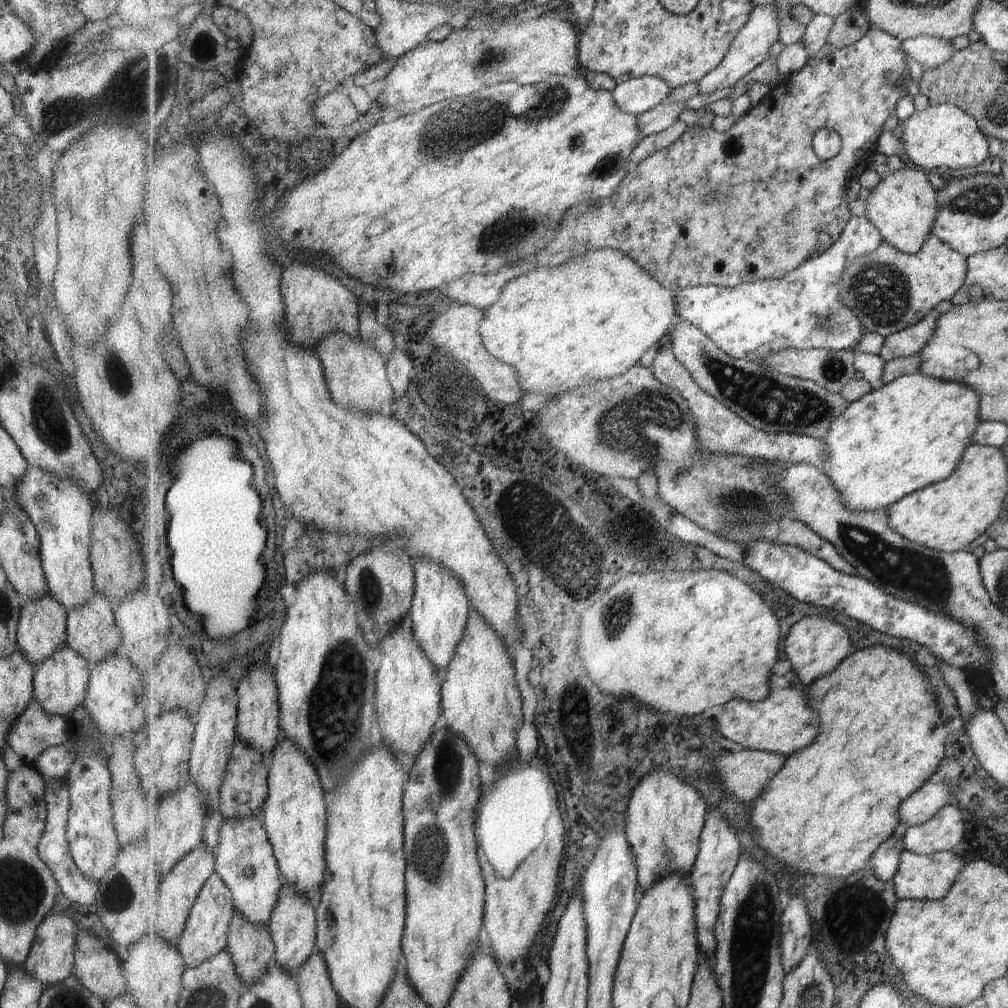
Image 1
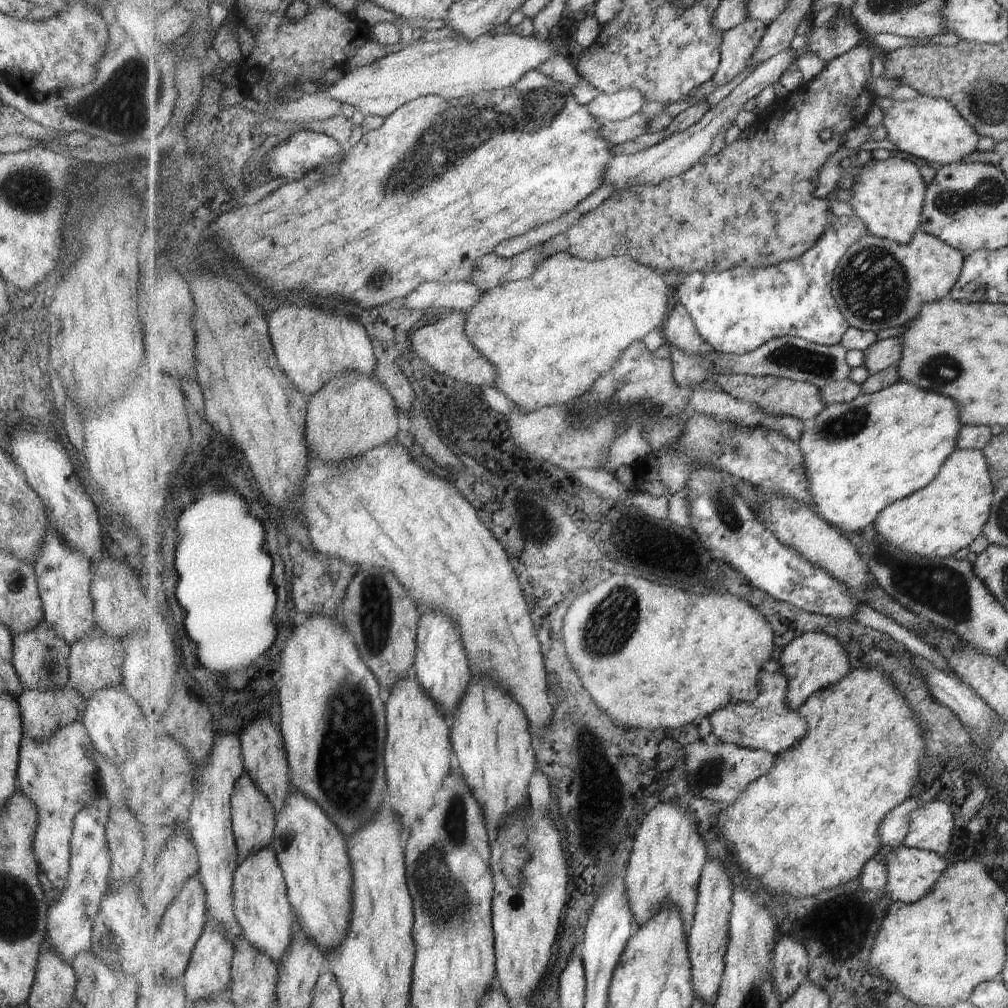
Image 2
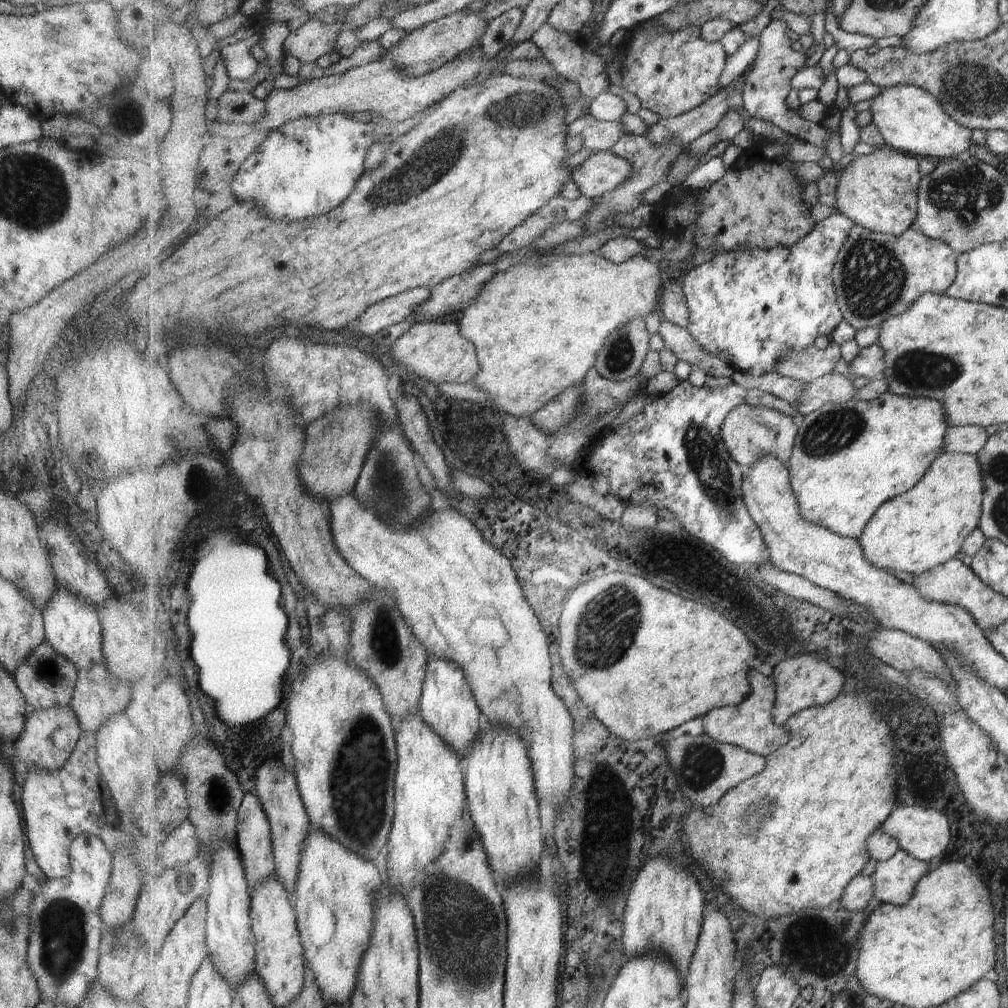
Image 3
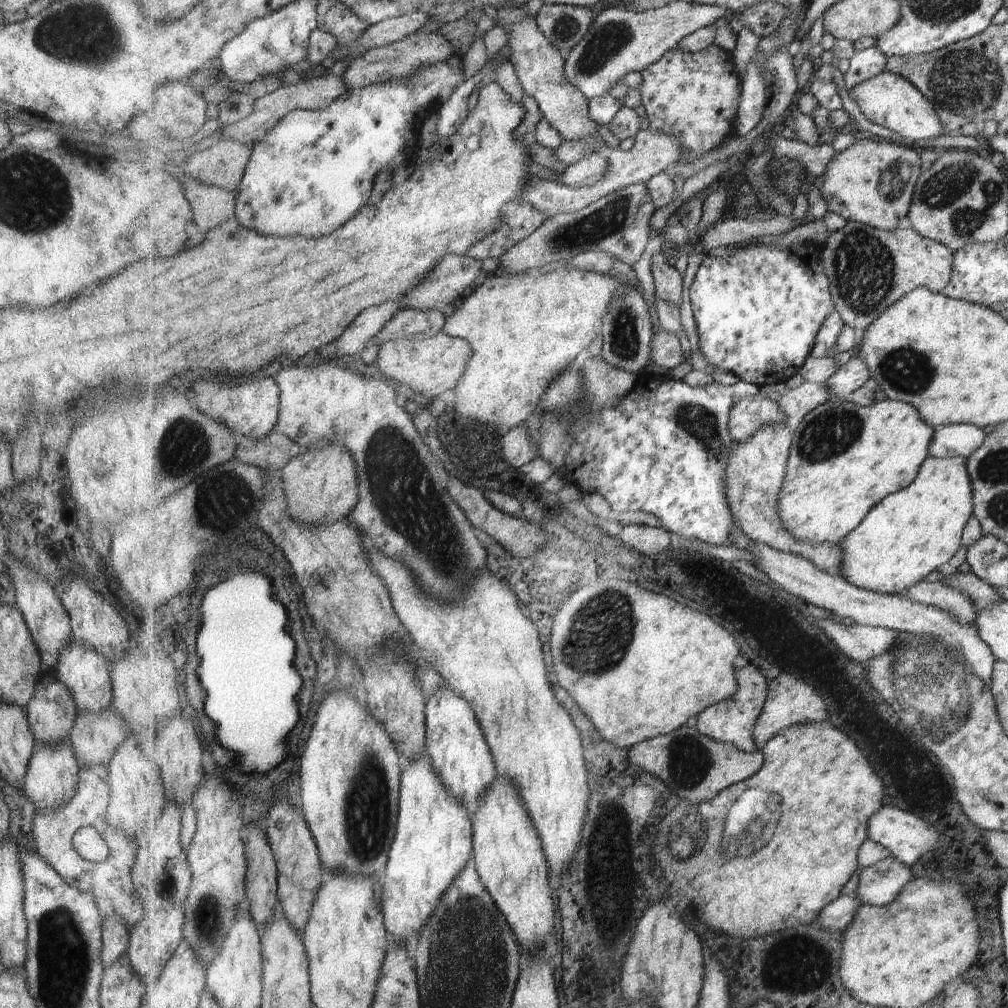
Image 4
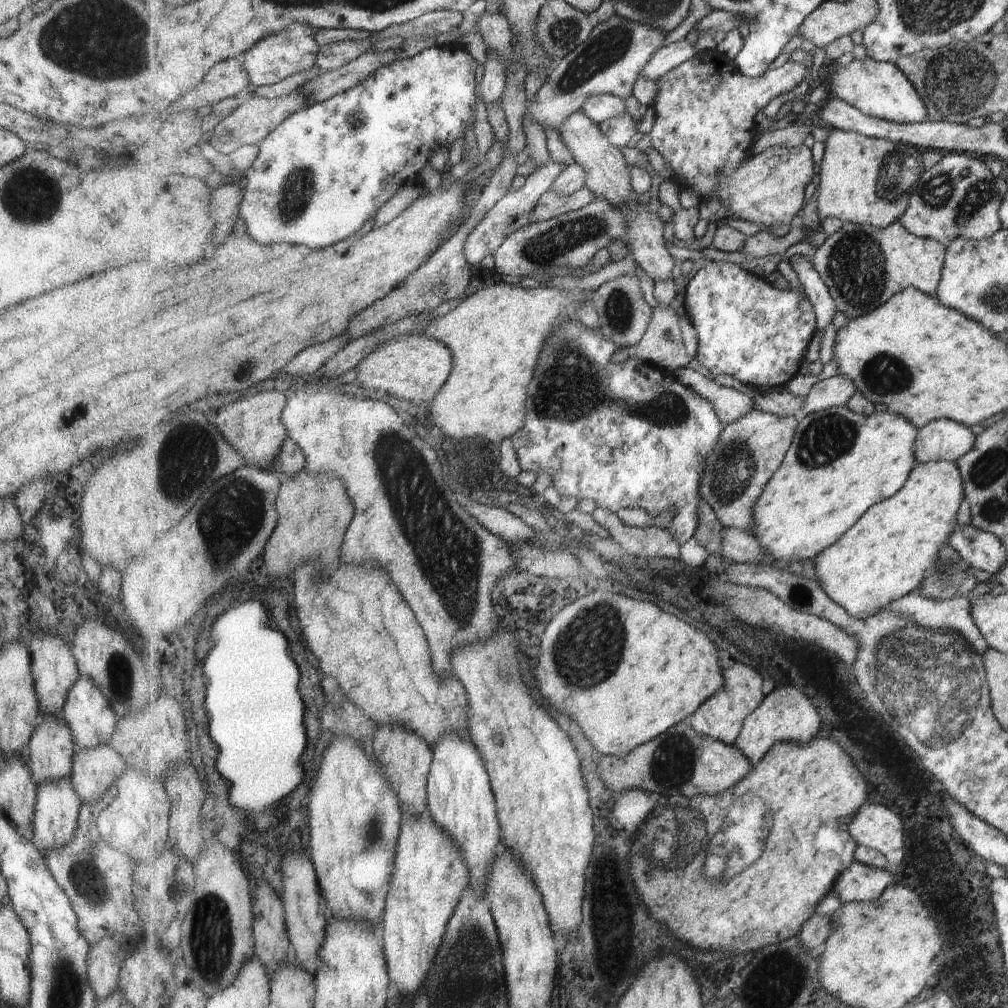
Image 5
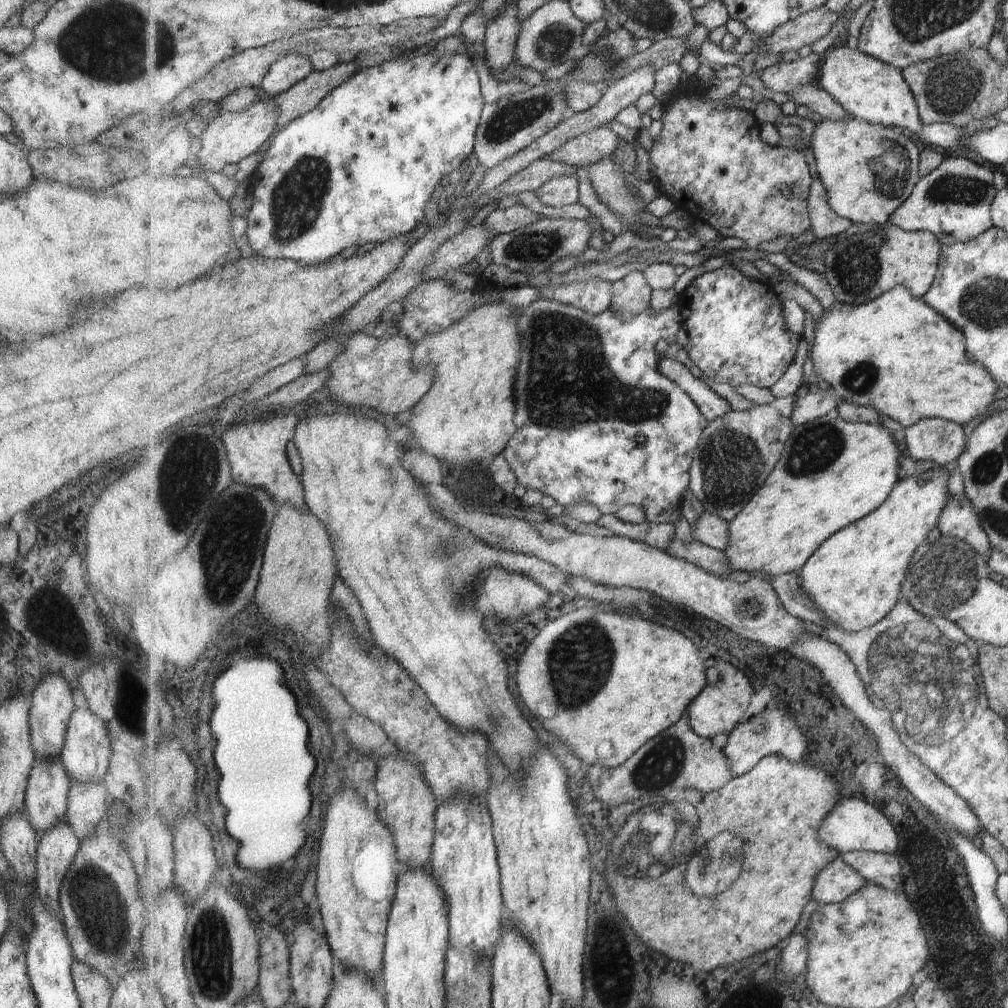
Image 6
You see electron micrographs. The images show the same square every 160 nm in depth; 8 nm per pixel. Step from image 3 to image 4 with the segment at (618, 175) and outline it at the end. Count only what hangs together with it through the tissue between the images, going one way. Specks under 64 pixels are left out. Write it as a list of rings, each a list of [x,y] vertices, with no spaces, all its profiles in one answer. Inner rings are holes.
[[[595,152],[565,168],[561,176],[563,184],[568,187],[577,188],[594,185],[607,173],[607,154]]]

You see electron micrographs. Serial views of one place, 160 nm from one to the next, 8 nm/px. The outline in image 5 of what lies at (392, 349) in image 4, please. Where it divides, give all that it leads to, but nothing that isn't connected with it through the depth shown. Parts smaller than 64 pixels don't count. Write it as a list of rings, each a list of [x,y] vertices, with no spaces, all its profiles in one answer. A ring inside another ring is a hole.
[[[421,332],[398,335],[379,346],[356,367],[357,380],[353,386],[394,395],[399,400],[407,400],[412,407],[421,402],[433,402],[437,394],[452,377],[452,351],[436,339],[428,338]]]

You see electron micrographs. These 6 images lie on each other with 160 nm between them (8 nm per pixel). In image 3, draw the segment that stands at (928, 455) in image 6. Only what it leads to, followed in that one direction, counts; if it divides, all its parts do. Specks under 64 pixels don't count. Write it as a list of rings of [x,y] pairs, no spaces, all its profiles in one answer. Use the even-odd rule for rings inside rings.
[[[959,425],[948,427],[944,434],[943,452],[975,455],[983,448],[987,437],[982,426]]]

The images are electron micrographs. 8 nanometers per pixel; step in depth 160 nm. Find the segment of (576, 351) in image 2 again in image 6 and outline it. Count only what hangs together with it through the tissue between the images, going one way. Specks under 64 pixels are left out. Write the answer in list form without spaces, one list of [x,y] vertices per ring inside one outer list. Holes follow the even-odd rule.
[[[487,302],[471,310],[463,320],[449,326],[448,330],[427,334],[415,348],[417,366],[433,364],[439,376],[432,389],[412,409],[412,416],[406,423],[419,440],[421,448],[443,460],[446,469],[463,466],[469,462],[493,460],[505,451],[517,432],[513,416],[516,388],[513,388],[517,366],[519,366],[519,326],[515,307],[502,302]],[[455,440],[455,456],[453,456]]]

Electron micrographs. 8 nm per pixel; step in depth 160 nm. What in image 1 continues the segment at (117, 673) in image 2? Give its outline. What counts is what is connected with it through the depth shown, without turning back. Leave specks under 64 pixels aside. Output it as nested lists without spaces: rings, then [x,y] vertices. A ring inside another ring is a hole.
[[[96,591],[80,607],[73,607],[66,613],[66,644],[80,654],[89,665],[95,664],[112,653],[119,652],[121,633],[116,625],[113,604]]]

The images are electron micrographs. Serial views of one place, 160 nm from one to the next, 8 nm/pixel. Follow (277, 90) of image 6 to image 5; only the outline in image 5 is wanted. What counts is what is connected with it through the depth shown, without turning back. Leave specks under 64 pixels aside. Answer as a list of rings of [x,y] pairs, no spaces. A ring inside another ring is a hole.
[[[291,22],[283,32],[261,38],[261,41],[257,42],[251,50],[247,50],[240,59],[245,64],[245,70],[253,85],[256,87],[271,86],[317,65],[320,48],[313,34],[313,26],[303,24],[303,22]]]

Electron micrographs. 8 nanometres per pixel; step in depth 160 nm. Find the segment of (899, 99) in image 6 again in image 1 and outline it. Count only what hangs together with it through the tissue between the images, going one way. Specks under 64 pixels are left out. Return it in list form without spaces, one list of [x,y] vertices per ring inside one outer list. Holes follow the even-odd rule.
[[[949,103],[931,105],[925,110],[915,109],[907,119],[899,122],[903,126],[902,142],[905,155],[921,169],[937,170],[940,166],[951,169],[974,168],[987,154],[987,141],[976,125],[976,120],[958,106]]]

